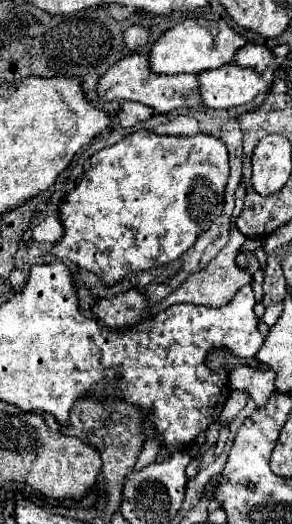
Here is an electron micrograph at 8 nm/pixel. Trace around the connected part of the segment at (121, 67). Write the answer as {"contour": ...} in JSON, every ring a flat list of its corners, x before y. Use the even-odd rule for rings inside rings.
{"contour":[[129,55,117,61,105,75,101,75,97,83,97,97,103,103,111,101,137,101,149,105,157,113,169,113,181,107,197,107,201,105,201,97,197,91,197,77,195,75,155,75,149,71,147,55]]}

